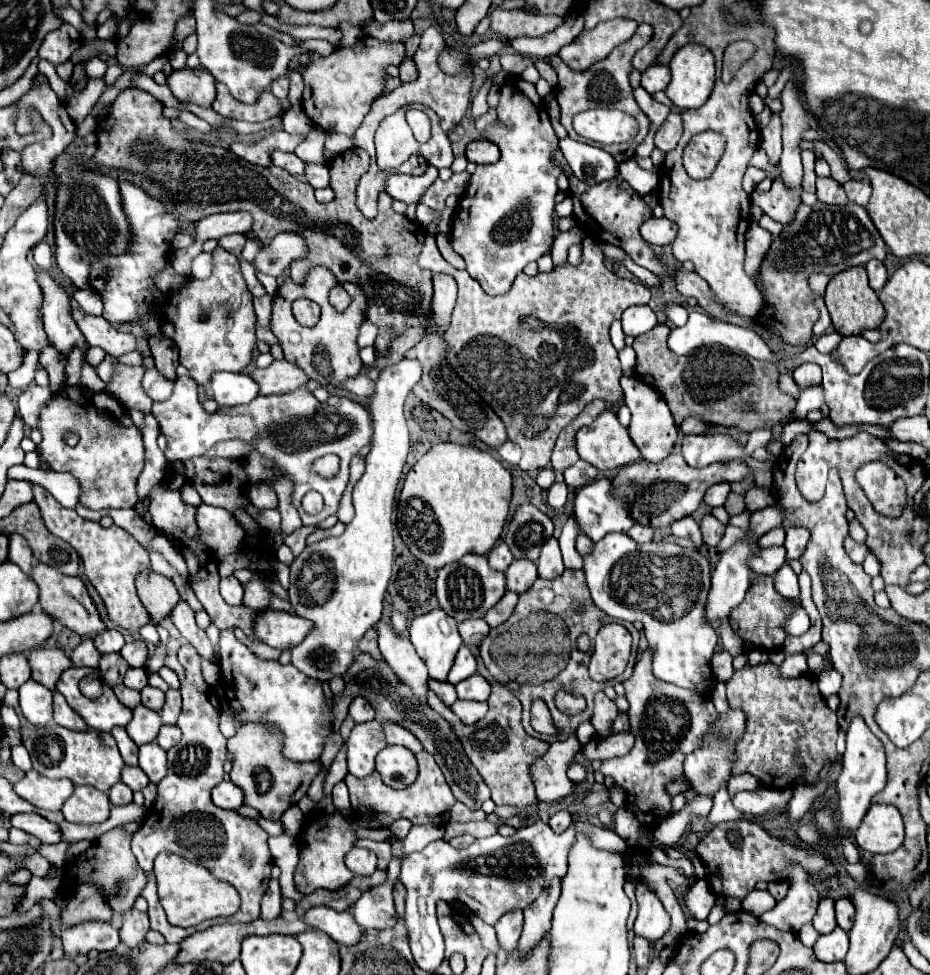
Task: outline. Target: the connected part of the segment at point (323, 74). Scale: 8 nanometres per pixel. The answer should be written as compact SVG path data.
M360 37L354 47L336 47L336 51L328 57L316 57L304 67L304 83L312 89L314 99L314 115L316 123L326 131L352 135L352 131L360 125L358 119L364 119L370 103L382 95L386 67L400 65L406 57L404 43L384 43L370 37Z

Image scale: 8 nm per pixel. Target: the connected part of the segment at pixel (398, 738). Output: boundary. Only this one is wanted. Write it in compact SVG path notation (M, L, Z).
M382 723L384 733L386 733L386 743L388 745L406 745L410 747L414 753L422 753L422 743L418 743L418 739L412 735L412 731L406 731L406 727L398 725L398 723Z

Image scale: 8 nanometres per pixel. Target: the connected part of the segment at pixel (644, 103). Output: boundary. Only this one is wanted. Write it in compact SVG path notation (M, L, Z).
M642 87L634 89L634 99L638 101L640 109L648 115L648 119L654 127L660 127L666 121L666 117L670 115L670 107L666 107L662 103L658 103L656 99L652 99L652 95L646 93Z

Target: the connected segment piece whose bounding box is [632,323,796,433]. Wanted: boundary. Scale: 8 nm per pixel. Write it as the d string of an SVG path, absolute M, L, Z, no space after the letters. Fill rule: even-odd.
M658 323L648 333L638 335L632 345L638 355L636 377L660 391L660 395L670 405L678 425L686 415L694 415L712 425L750 433L758 427L774 427L786 413L796 407L796 399L780 391L780 373L774 363L750 359L748 355L730 351L722 345L700 347L688 355L678 356L667 345L670 329L660 326L666 325Z

